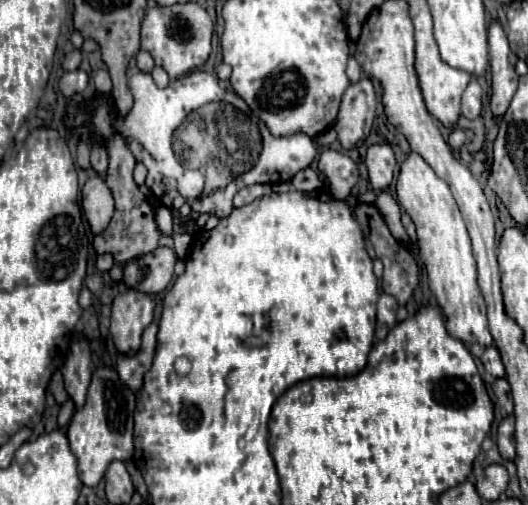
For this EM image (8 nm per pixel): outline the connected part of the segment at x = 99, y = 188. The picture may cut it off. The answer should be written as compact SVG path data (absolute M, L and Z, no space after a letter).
M101 175L89 177L87 183L83 185L81 193L83 193L81 205L83 205L85 217L91 225L91 231L101 233L109 225L109 219L113 217L113 211L115 211L113 193Z

